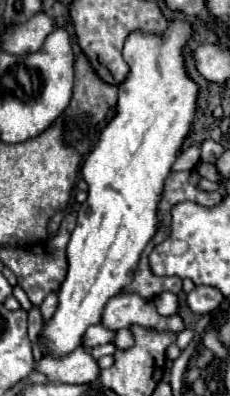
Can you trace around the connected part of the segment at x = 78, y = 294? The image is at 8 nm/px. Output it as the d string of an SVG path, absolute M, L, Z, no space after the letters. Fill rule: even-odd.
M174 21L168 25L162 37L132 33L124 43L122 53L126 63L130 65L130 75L118 85L116 117L104 127L94 151L84 161L82 175L88 183L88 199L78 211L78 223L68 243L68 275L58 291L58 311L44 325L40 337L40 341L56 357L62 357L82 345L82 335L86 327L100 323L106 301L132 281L140 253L156 233L156 205L162 195L164 179L168 177L170 167L176 161L176 153L190 131L190 123L196 111L198 87L188 79L182 59L182 47L190 37L192 27L184 21Z

